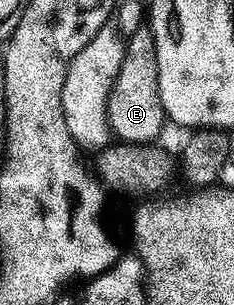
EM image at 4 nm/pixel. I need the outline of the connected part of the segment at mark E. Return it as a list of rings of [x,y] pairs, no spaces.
[[[140,29],[126,36],[119,62],[119,72],[107,97],[106,126],[111,127],[116,140],[126,144],[150,144],[165,124],[159,96],[159,74],[155,57],[155,42],[150,30]]]

